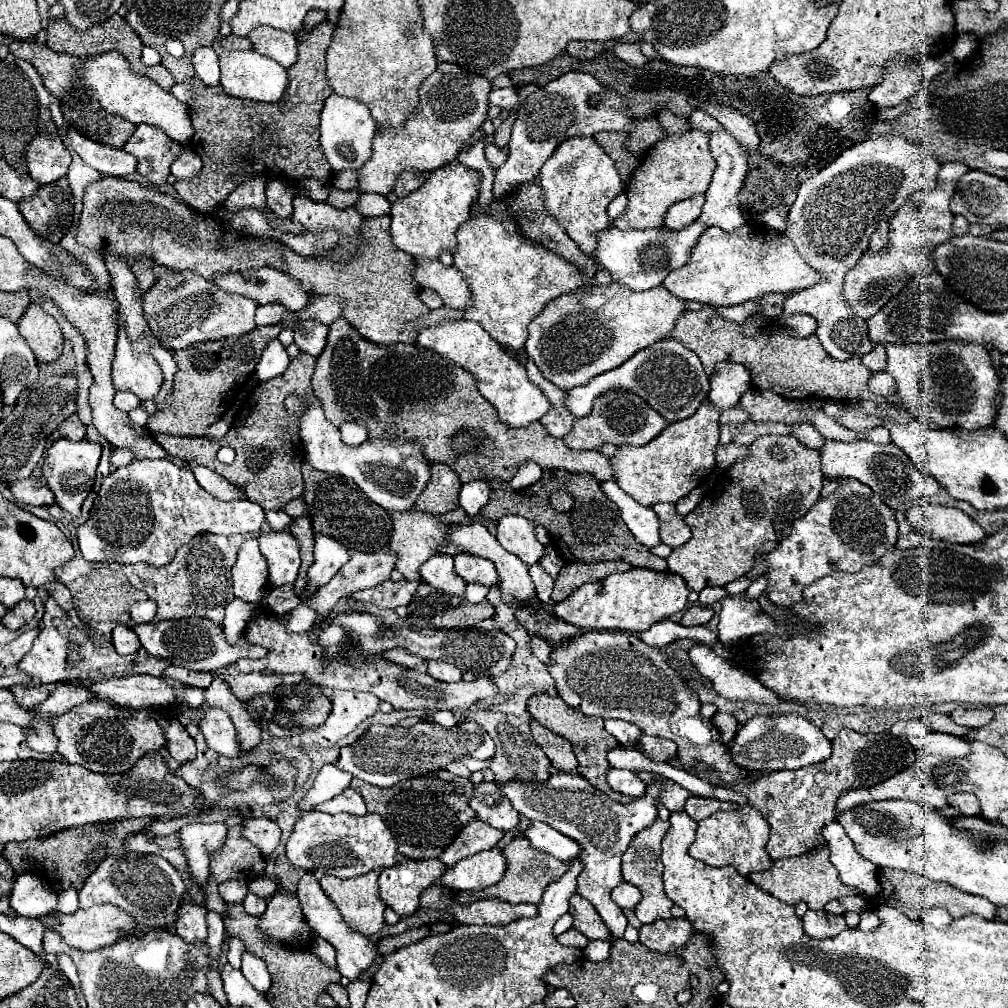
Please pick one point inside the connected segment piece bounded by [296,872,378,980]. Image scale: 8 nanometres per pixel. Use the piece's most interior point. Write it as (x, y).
(355, 952)

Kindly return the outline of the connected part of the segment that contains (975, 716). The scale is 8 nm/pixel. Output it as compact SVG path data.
M978 708L978 710L954 710L950 714L950 718L960 724L960 726L968 726L972 730L982 728L984 724L988 724L992 720L992 710L990 708Z

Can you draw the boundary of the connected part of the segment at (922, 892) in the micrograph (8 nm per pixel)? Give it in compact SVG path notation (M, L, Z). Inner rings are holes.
M880 870L880 884L882 884L882 894L870 902L872 904L888 904L888 906L904 912L912 920L922 918L922 914L930 908L946 908L952 918L960 918L964 914L978 914L978 916L988 920L988 918L994 918L994 912L996 912L996 906L980 896L960 892L958 888L952 888L950 884L940 884L940 882L934 882L934 880L920 876L920 874L914 874L914 872Z

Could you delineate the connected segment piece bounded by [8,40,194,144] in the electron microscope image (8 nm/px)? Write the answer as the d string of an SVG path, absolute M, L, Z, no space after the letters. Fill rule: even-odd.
M14 40L8 46L8 50L16 58L28 60L40 72L40 76L44 80L44 86L58 100L62 100L74 88L84 88L86 92L90 92L90 96L94 96L94 100L100 102L102 108L106 108L110 114L118 114L118 116L130 120L132 124L158 126L172 140L176 140L180 144L188 142L194 134L192 124L190 124L190 116L188 116L188 108L184 104L180 104L170 92L162 90L158 84L148 80L146 76L134 76L134 72L130 72L130 64L126 62L126 58L116 50L86 58L80 68L74 66L74 60L68 54L64 54L64 52L58 54L58 52L50 50L48 46L38 46L36 42L18 42L18 40Z

